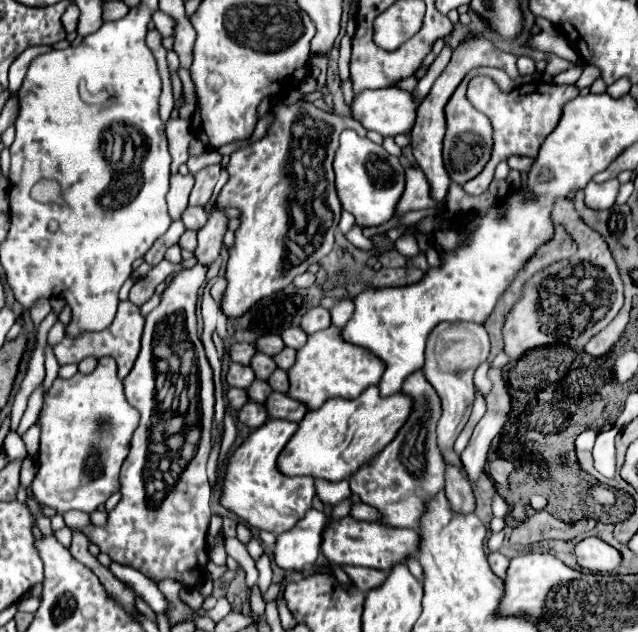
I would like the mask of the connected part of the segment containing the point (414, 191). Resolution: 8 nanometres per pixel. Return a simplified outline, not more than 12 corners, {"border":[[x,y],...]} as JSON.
{"border":[[406,169],[406,191],[396,215],[434,209],[420,169]]}

